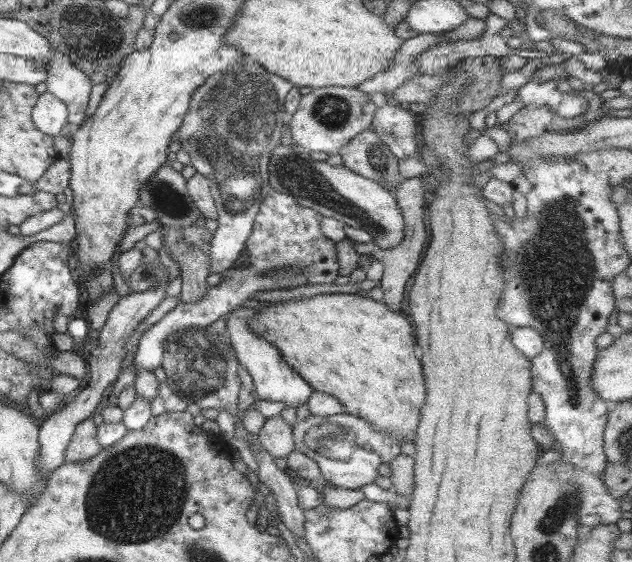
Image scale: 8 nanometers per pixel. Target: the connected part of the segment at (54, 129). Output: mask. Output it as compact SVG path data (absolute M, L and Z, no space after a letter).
M46 90L34 105L32 120L36 128L49 137L58 136L63 126L68 125L68 109L66 104Z

